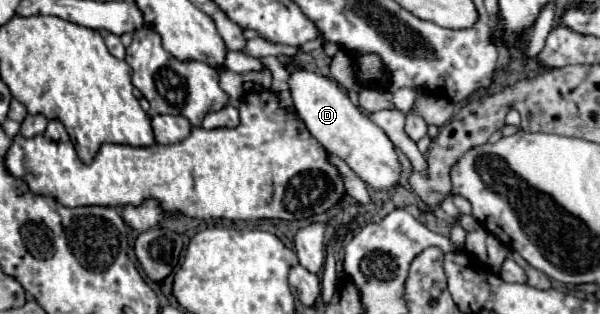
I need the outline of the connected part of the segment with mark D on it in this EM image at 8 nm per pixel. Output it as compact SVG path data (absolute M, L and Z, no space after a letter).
M297 68L289 74L289 90L299 118L327 152L337 154L341 160L345 160L351 170L371 188L391 190L397 186L399 162L391 140L377 124L369 122L357 110L357 106L347 98L345 90L335 80L305 68Z

